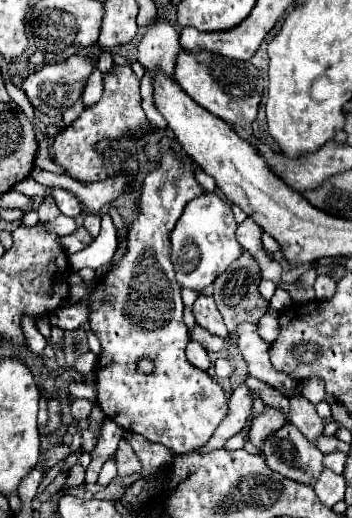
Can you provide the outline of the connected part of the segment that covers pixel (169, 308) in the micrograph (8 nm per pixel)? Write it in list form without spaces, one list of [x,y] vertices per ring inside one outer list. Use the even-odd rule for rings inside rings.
[[[172,151],[162,155],[160,165],[144,179],[140,195],[140,215],[130,225],[126,255],[106,273],[102,285],[98,285],[102,287],[102,295],[112,297],[112,303],[102,305],[94,297],[94,309],[90,313],[90,329],[102,345],[102,355],[96,367],[100,409],[124,431],[138,433],[154,443],[162,443],[174,453],[188,453],[204,447],[216,427],[226,419],[230,407],[230,399],[224,387],[206,371],[200,371],[186,361],[184,349],[190,341],[190,335],[182,321],[184,305],[180,297],[180,285],[174,279],[174,265],[170,261],[170,231],[182,215],[184,205],[202,193],[204,189],[196,183],[190,163],[182,163]],[[140,357],[148,357],[154,361],[156,369],[152,375],[142,375],[136,371],[136,361]]]

